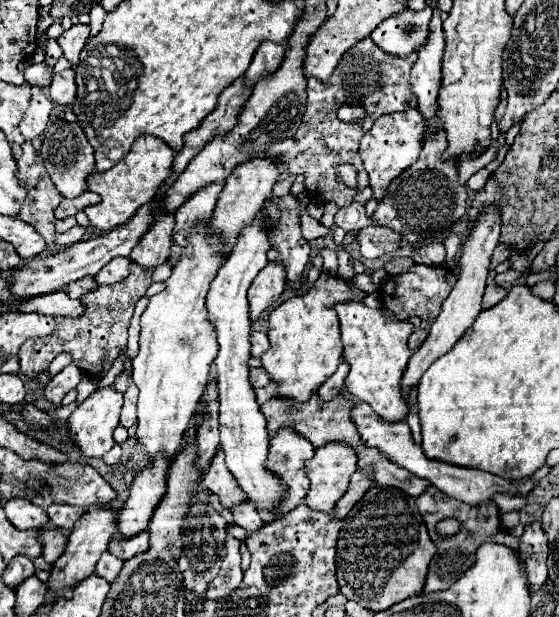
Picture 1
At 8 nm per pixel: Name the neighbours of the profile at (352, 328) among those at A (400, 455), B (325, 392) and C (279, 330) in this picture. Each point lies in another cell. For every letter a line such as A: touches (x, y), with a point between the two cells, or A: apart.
A: touches (379, 415)
B: touches (348, 369)
C: touches (338, 324)

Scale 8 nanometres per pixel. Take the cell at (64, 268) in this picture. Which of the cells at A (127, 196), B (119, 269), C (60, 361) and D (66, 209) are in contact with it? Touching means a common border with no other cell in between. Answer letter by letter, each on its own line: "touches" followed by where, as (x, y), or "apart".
A: touches (129, 218)
B: touches (109, 262)
C: apart
D: apart

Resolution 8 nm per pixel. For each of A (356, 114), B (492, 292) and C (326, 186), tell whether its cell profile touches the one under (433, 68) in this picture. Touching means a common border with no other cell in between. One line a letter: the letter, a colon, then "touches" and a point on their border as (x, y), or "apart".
A: apart
B: apart
C: touches (410, 83)

